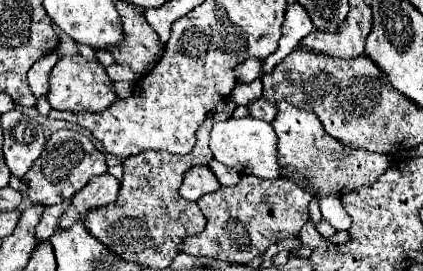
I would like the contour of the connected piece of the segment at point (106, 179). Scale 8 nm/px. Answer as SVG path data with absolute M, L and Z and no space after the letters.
M108 172L92 178L82 190L78 190L78 194L74 194L70 208L60 220L60 226L70 226L74 218L82 218L90 208L98 208L114 202L118 190L120 190L120 182Z

